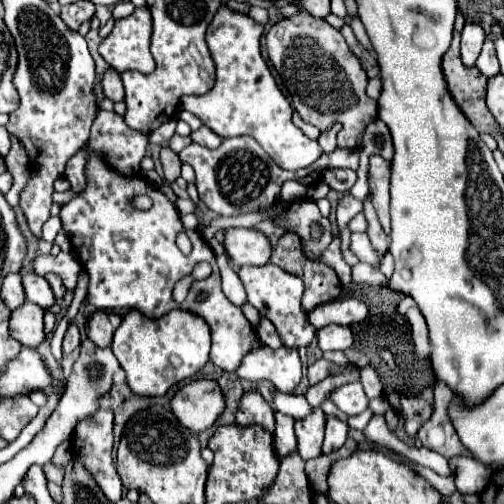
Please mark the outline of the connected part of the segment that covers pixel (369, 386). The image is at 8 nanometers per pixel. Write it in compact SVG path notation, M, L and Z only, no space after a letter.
M367 365L367 367L361 369L361 383L363 383L364 391L367 393L369 399L381 397L383 387L381 387L381 381L379 381L377 371L375 371L371 365Z

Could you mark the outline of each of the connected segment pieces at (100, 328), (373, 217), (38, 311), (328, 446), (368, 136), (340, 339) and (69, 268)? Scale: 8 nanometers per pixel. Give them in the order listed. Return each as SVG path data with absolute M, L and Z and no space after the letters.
M95 311L87 323L87 337L97 347L109 347L115 329L119 327L121 317L115 311Z
M367 197L367 199L363 201L363 205L365 205L365 207L363 207L363 213L365 213L367 221L369 221L367 235L369 235L369 239L371 239L371 245L373 245L373 249L375 249L377 253L385 253L385 251L387 251L387 235L385 235L385 231L383 231L381 225L379 225L375 207L373 207L373 203L371 203L371 197Z
M25 301L21 307L11 311L9 331L23 347L37 347L45 339L43 309Z
M327 415L327 425L325 425L325 443L323 443L323 453L331 453L339 449L347 439L347 423L341 421L335 415Z
M375 119L363 135L363 143L359 147L361 151L361 161L367 159L371 153L381 155L383 159L391 161L393 159L393 143L391 143L391 135L387 125L381 119Z
M327 325L317 331L317 341L319 341L321 351L337 351L337 349L345 349L345 347L337 347L337 345L351 347L353 333L349 327L343 327L343 325Z
M71 253L57 255L56 257L35 257L33 261L33 271L37 275L47 275L47 273L55 273L63 279L65 287L75 287L77 285L77 275L81 271L79 263L73 259Z

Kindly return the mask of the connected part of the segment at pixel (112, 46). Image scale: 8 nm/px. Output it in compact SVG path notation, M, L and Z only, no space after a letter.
M139 7L133 15L115 19L115 27L99 45L99 53L109 67L119 73L129 69L151 73L155 69L155 61L149 51L149 41L151 13L147 7Z

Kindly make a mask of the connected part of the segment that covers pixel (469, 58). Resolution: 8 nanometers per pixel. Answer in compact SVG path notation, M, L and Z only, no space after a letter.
M467 23L461 33L461 59L465 61L467 67L473 67L479 53L481 45L485 41L485 33L479 23Z

